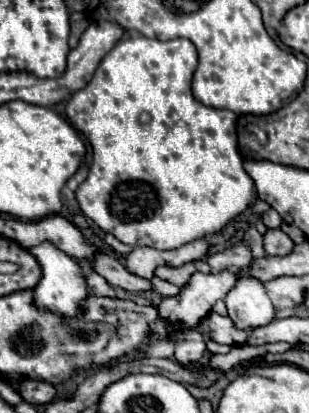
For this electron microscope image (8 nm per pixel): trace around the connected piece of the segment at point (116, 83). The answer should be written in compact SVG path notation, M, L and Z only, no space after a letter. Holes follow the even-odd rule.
M142 35L128 37L106 53L92 81L74 93L66 105L66 117L84 133L94 149L90 173L76 189L80 211L102 231L112 233L126 245L176 249L208 233L218 233L252 203L254 181L242 169L236 141L236 115L228 109L206 107L194 99L190 81L196 65L196 47L188 39L160 41ZM142 111L148 111L152 117L148 127L138 123Z

